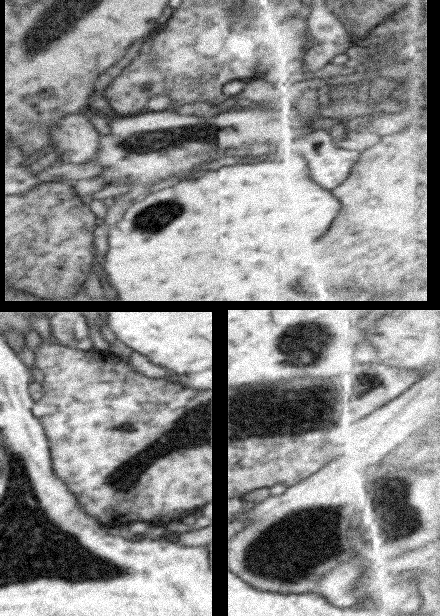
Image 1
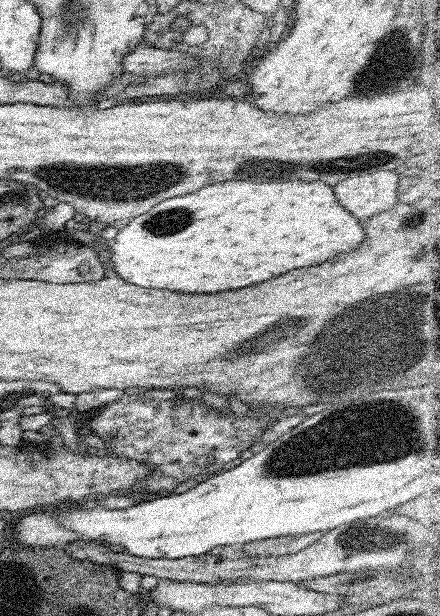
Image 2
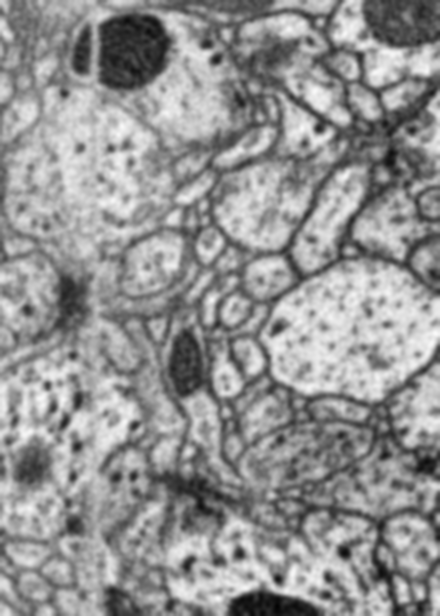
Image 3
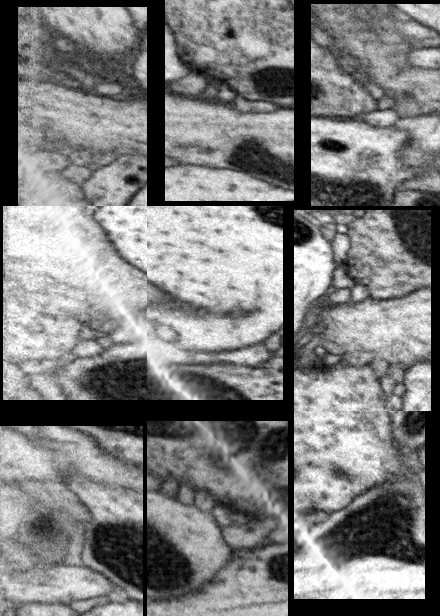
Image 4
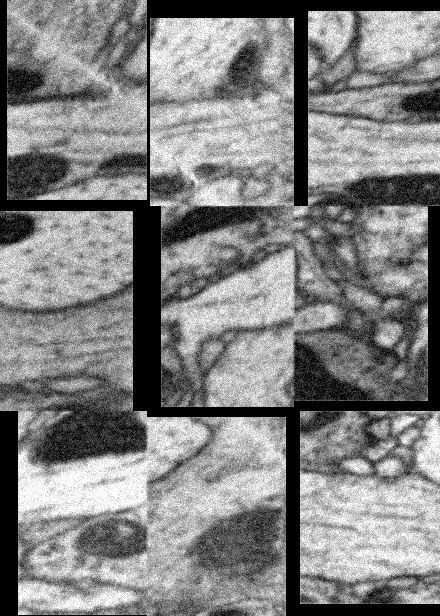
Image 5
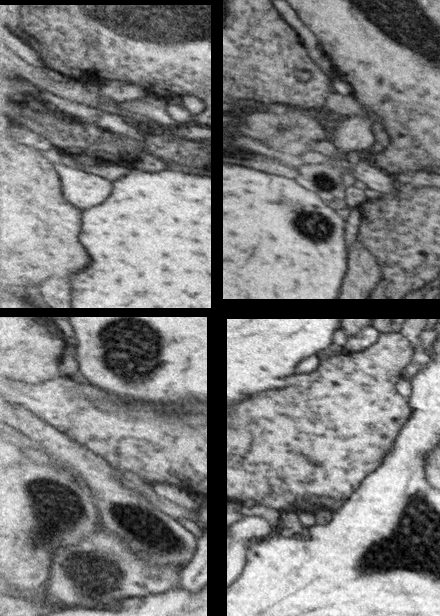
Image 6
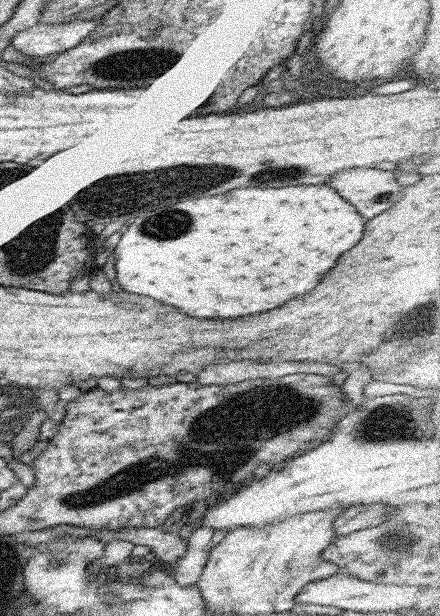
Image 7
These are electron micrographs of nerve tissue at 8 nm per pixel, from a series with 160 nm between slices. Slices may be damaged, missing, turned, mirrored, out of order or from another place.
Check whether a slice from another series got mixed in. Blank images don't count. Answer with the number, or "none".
3

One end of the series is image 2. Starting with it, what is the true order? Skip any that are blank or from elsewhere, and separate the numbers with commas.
2, 5, 7, 4, 1, 6

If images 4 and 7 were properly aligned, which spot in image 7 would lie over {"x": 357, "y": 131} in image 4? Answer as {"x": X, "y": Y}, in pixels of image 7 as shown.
{"x": 90, "y": 105}

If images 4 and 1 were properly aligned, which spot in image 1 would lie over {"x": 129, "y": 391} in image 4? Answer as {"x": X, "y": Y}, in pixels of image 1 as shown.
{"x": 317, "y": 418}

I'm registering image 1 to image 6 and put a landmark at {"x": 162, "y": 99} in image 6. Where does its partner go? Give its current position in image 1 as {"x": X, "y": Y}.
{"x": 256, "y": 95}

